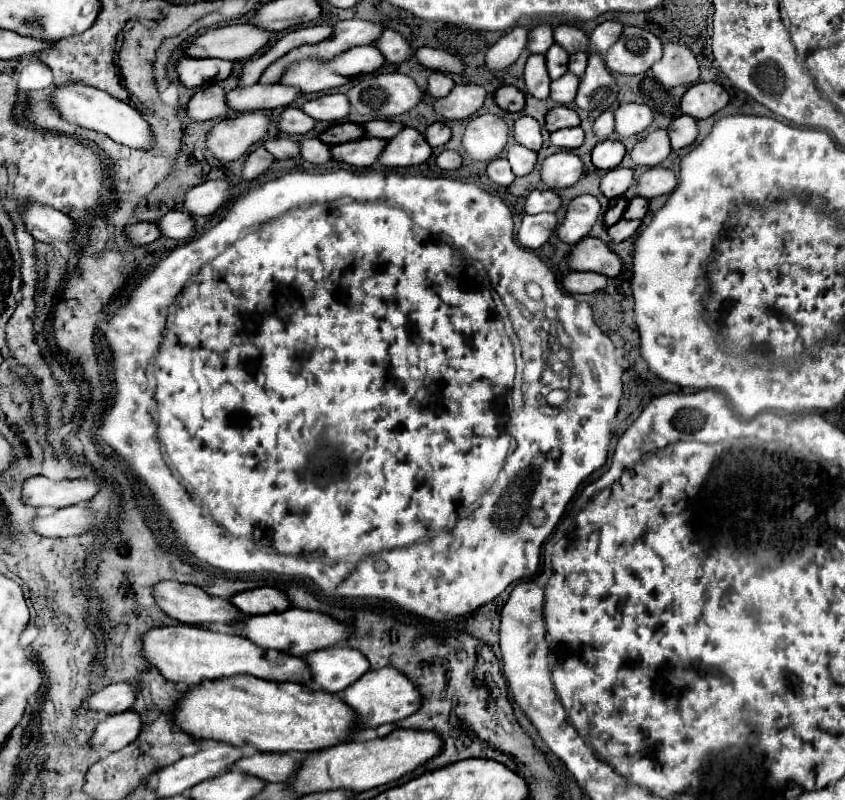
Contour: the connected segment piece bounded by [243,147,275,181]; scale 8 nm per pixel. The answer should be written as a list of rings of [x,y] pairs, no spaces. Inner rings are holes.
[[[257,147],[247,159],[245,159],[245,165],[243,165],[243,179],[255,179],[257,175],[261,175],[271,163],[275,161],[275,157],[271,153],[265,151],[265,147]]]

